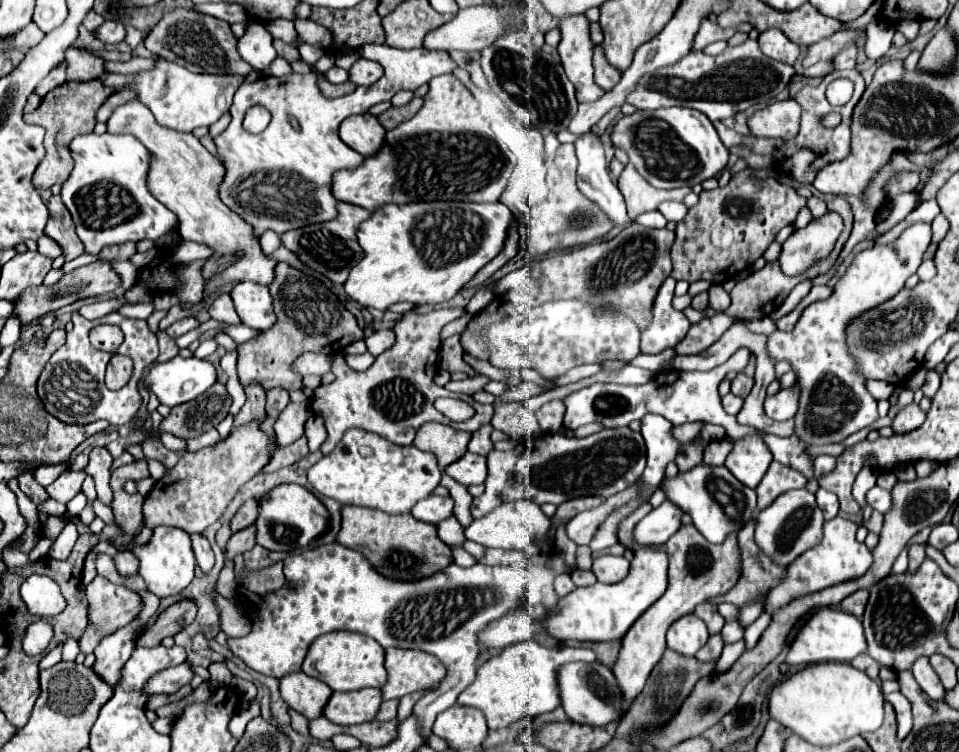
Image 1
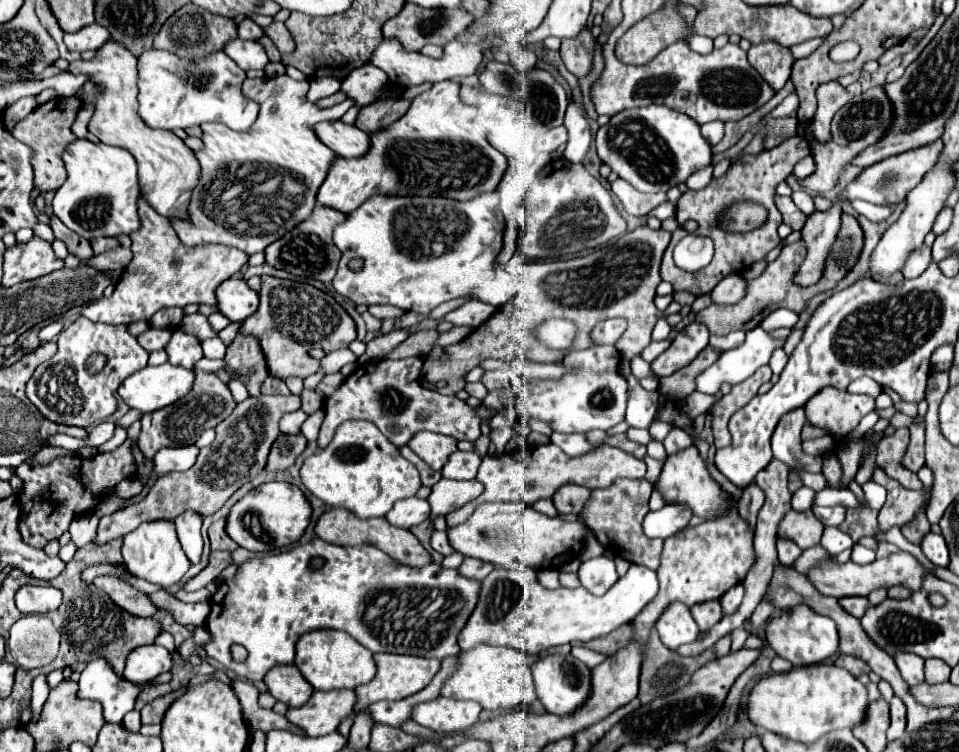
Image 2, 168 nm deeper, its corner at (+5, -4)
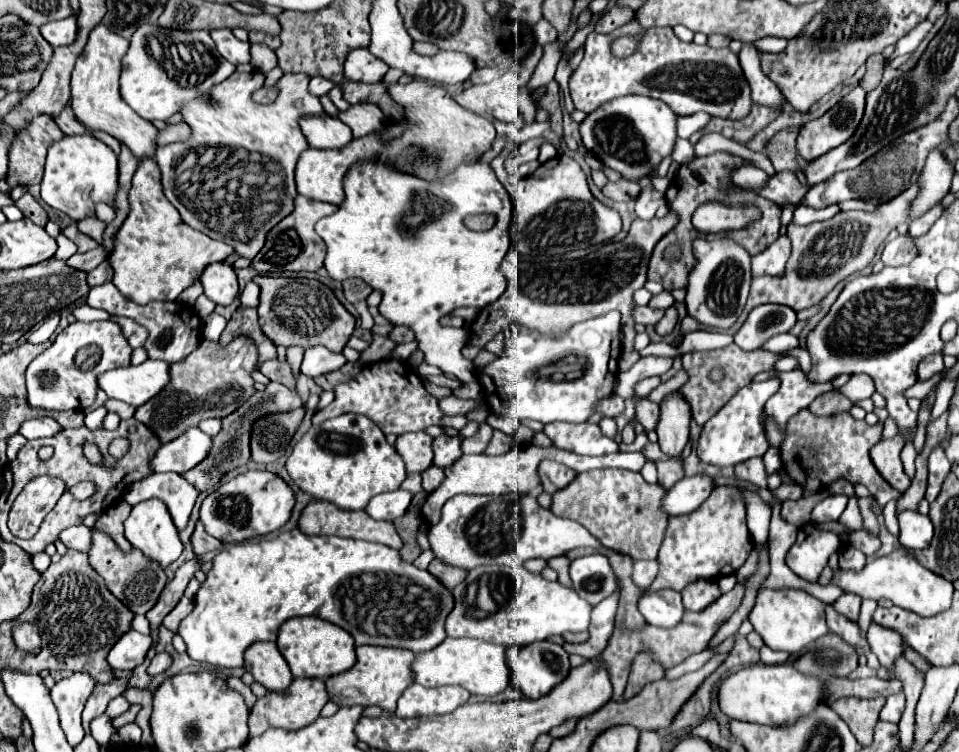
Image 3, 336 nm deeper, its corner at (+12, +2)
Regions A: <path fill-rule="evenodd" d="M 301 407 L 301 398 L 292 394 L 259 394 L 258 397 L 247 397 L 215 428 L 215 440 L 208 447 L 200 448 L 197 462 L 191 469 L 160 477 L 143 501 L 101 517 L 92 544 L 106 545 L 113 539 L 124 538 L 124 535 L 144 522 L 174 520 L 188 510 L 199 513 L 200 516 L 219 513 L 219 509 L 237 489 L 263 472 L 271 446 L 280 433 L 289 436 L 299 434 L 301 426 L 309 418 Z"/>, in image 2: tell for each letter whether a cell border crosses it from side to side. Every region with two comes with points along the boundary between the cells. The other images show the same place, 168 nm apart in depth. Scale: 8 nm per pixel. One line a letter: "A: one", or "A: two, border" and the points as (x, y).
A: two, border (300, 409), (286, 412), (279, 419), (280, 432)

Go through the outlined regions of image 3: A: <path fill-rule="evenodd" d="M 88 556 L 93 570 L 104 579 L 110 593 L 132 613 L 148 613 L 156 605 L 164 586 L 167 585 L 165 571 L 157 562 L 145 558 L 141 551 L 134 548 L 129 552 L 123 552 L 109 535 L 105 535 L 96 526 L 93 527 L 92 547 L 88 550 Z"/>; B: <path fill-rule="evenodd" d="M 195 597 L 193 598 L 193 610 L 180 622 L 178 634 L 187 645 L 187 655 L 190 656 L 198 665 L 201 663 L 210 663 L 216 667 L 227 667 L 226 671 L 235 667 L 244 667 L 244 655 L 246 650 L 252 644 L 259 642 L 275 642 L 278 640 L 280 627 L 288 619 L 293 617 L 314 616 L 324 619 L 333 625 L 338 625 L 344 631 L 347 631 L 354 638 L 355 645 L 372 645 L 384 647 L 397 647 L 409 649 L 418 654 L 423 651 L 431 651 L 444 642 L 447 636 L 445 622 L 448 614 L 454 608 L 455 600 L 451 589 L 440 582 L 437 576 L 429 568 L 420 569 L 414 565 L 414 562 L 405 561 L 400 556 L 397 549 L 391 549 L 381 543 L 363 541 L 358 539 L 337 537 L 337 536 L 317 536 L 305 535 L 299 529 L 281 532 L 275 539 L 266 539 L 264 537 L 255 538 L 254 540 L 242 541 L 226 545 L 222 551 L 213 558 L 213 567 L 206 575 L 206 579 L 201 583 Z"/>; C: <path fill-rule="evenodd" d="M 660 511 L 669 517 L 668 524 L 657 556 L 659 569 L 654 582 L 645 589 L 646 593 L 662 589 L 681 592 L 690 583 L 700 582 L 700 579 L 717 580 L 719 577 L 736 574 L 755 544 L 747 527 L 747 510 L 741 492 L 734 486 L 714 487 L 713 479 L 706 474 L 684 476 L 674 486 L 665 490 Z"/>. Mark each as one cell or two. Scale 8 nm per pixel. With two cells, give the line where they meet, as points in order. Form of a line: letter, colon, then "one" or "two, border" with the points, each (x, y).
A: one
B: one
C: two, border (714, 487), (692, 512), (674, 515), (669, 518)

